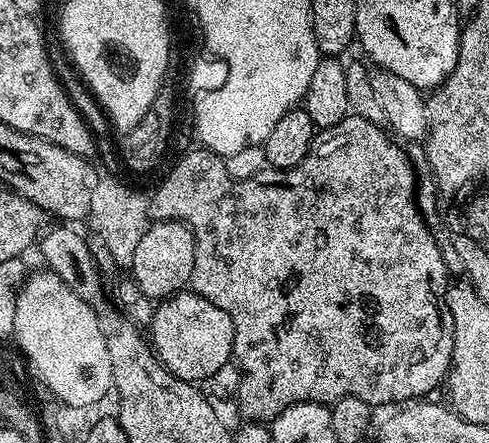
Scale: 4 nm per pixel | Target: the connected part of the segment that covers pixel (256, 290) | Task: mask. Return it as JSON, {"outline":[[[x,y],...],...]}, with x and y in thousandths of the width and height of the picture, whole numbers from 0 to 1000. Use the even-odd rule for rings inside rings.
{"outline":[[[716,255],[712,266],[693,271],[693,280],[667,293],[648,293],[628,352],[620,352],[603,379],[544,379],[521,388],[521,397],[505,406],[481,406],[464,388],[454,350],[401,334],[389,348],[374,350],[348,379],[346,395],[323,415],[321,431],[315,438],[311,433],[303,490],[325,501],[376,501],[399,533],[393,661],[431,677],[431,686],[456,695],[456,704],[472,713],[476,808],[493,844],[481,910],[501,948],[550,957],[571,939],[571,930],[605,907],[679,912],[710,894],[726,894],[765,921],[793,921],[804,910],[867,901],[883,892],[877,887],[892,871],[896,878],[908,865],[926,810],[926,725],[910,675],[910,661],[922,643],[922,605],[910,594],[904,549],[894,549],[892,533],[869,503],[875,499],[853,470],[845,375],[810,325],[781,287],[759,280],[759,271],[742,271],[732,257]]]}

